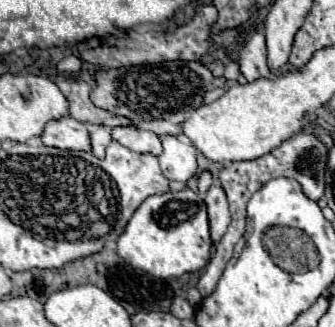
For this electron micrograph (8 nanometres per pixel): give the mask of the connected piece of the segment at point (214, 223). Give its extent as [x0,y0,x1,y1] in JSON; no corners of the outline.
[206,186,230,244]

